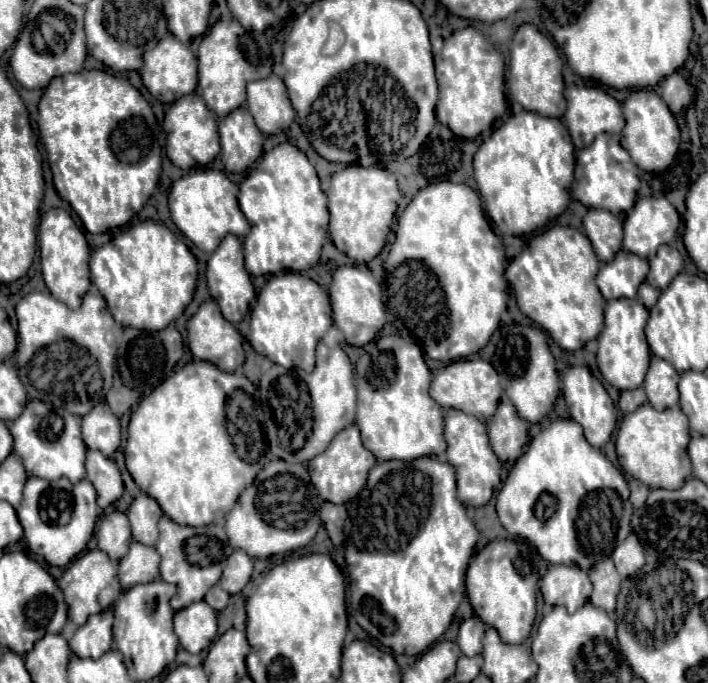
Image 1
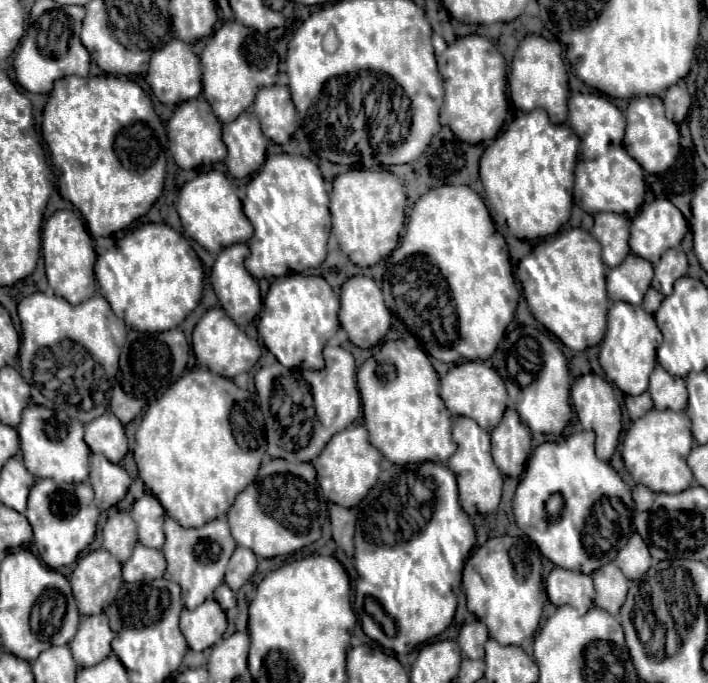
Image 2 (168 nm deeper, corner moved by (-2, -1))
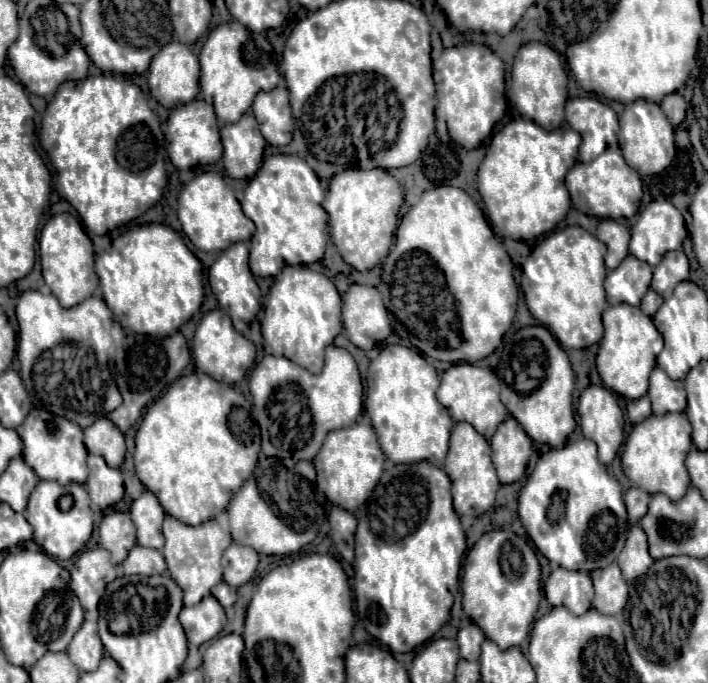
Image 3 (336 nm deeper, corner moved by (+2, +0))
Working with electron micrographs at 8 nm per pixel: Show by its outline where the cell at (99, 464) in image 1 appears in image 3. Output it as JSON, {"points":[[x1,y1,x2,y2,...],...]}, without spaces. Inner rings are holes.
{"points":[[89,454,87,466,89,466,89,478,85,486,91,496,91,502,101,510,117,504,125,492,121,472,117,468,107,466,105,460,97,454]]}

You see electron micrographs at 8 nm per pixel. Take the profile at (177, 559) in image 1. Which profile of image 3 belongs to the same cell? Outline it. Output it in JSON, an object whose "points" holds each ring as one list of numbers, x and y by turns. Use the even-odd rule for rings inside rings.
{"points":[[173,516,165,518,163,534,167,540,163,548,163,556,167,560,169,574,183,588,185,606,193,606,203,596,207,596,215,584,221,582,221,576,223,576,221,558,223,558,225,548,231,544,231,534,223,530,215,520,209,520,201,526,187,526]]}

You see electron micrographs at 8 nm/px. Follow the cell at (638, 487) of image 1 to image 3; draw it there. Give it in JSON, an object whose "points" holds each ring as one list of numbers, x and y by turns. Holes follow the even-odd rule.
{"points":[[633,486,633,488,627,490,627,494,625,494,625,506,627,506,627,512,629,512,629,522,631,524,637,524,641,520,641,516,645,516,649,500,651,500,651,494,643,492,641,488]]}

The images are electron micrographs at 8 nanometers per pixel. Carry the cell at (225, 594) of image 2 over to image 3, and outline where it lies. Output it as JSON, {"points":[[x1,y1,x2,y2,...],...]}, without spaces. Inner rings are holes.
{"points":[[219,582,219,584,211,590,211,594,221,602,221,606,223,606,223,608,233,606,233,602,237,600,237,590,235,590,233,586,225,584,225,582]]}

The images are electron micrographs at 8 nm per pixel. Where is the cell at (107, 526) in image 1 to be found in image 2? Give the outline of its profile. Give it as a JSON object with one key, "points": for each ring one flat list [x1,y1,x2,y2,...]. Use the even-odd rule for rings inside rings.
{"points":[[125,511,113,513,103,527,103,549,109,551,121,563,125,563,131,557,135,545,137,545,137,531,131,515]]}

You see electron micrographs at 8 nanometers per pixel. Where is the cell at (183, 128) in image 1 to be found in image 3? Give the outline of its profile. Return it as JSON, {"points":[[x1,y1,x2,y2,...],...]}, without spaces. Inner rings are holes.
{"points":[[195,98,189,104,183,104,171,110,165,124,165,142,171,162,181,170,193,166,207,166,221,158,221,138,219,138,219,122,215,118,213,106,201,98]]}

